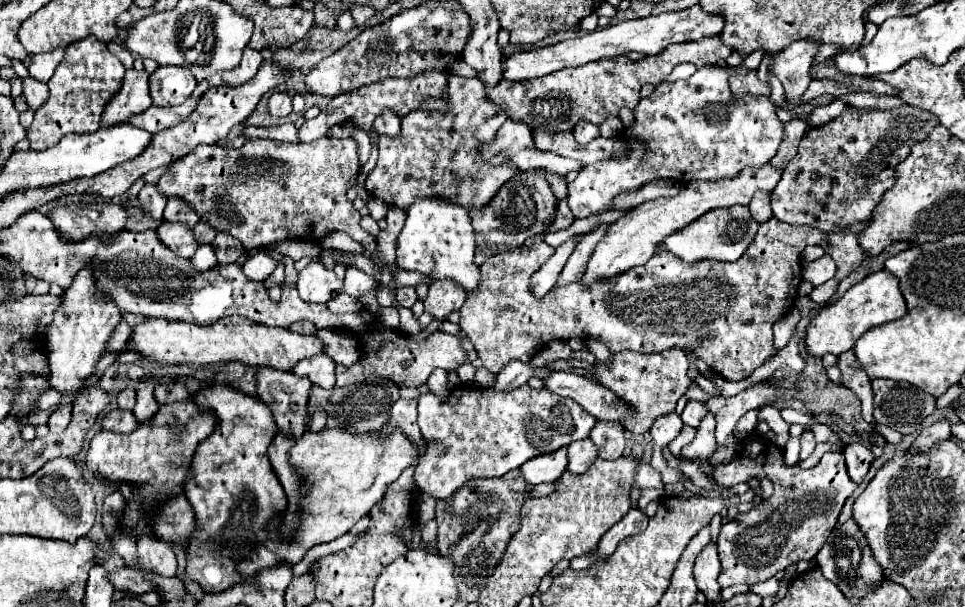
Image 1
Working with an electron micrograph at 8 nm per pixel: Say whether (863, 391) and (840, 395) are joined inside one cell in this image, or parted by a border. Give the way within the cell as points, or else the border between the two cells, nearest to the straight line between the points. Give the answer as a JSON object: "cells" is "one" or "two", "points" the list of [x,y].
{"cells":"two","points":[[842,384],[850,388],[860,398],[861,413],[864,420],[870,426],[876,428]]}

